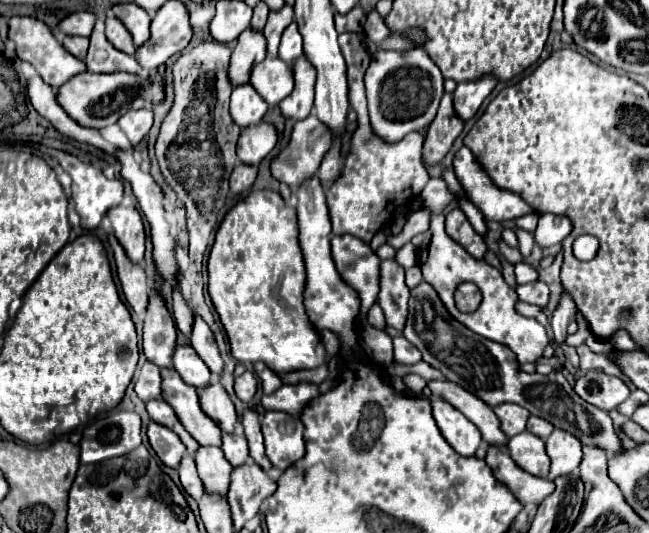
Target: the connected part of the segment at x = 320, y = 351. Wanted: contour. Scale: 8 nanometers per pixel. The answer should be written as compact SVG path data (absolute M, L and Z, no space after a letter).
M250 191L250 195L234 205L224 217L208 259L208 293L226 329L232 357L236 361L264 361L276 375L324 365L326 349L320 341L320 333L306 315L304 289L306 267L298 241L296 211L288 207L276 191Z

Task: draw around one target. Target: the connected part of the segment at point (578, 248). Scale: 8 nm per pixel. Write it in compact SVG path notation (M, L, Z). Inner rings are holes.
M580 235L574 241L574 255L580 261L592 259L596 255L596 251L598 251L598 243L596 243L596 237L592 237L592 235Z

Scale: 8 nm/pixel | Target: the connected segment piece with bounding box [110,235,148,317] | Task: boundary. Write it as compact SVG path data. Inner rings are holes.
M110 235L110 245L114 251L114 261L116 261L116 273L122 285L122 293L126 297L126 301L130 303L130 307L144 317L146 307L148 307L148 279L146 279L146 271L142 265L134 265L128 263L128 257L124 255L124 249L116 243L114 235Z

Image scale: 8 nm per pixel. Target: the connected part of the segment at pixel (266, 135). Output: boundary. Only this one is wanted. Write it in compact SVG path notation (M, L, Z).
M260 123L254 127L246 127L242 129L238 139L238 159L244 165L258 167L260 161L276 147L276 143L278 143L278 133L274 125Z

